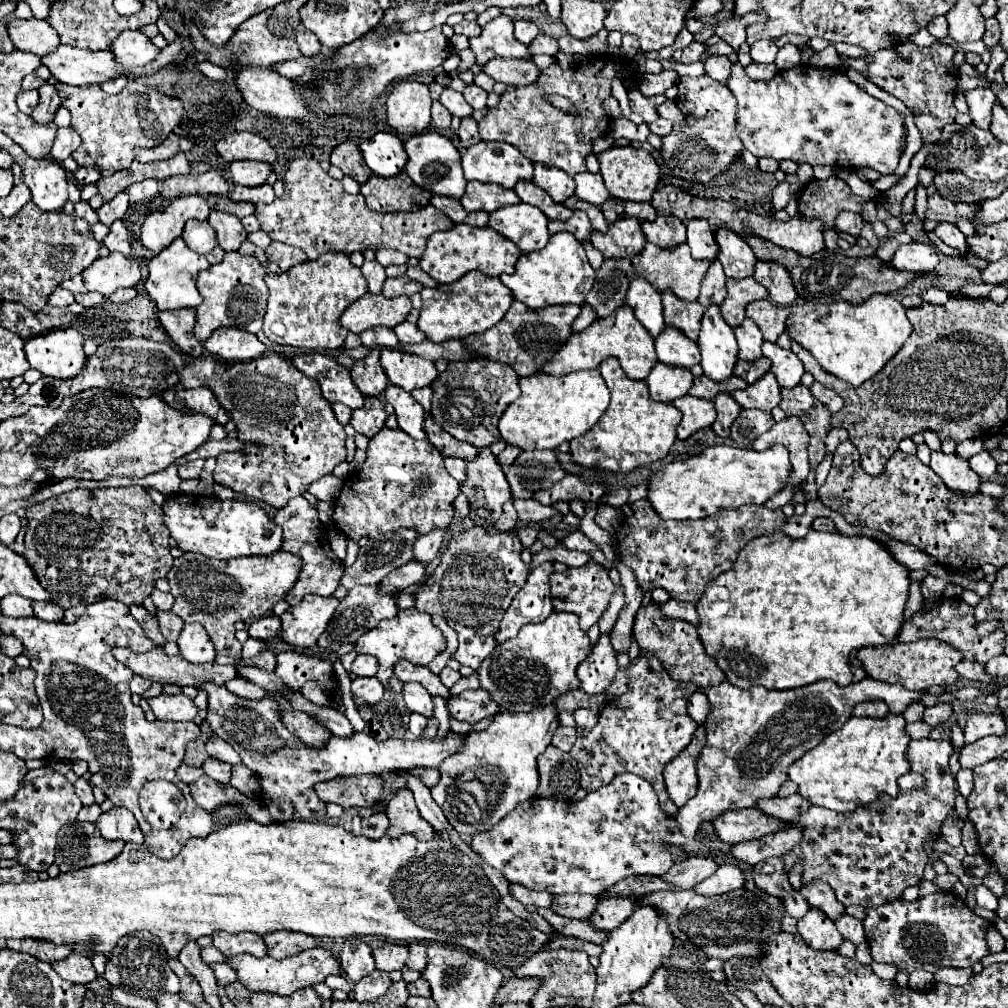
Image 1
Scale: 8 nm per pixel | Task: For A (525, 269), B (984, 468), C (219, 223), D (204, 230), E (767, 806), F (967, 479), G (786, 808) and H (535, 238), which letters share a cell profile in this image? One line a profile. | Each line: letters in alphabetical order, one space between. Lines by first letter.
A
B
C
D
E G
F
H

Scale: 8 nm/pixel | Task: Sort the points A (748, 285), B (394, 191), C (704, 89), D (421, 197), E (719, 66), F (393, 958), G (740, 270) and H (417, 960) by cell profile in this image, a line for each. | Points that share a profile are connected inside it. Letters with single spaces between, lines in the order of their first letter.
A
B D
C
E
F
G
H

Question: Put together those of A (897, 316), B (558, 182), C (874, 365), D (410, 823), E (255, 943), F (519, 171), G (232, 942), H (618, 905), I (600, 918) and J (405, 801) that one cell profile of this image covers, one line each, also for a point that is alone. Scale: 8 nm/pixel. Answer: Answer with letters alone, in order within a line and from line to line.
A C
B
D J
E G
F
H I

